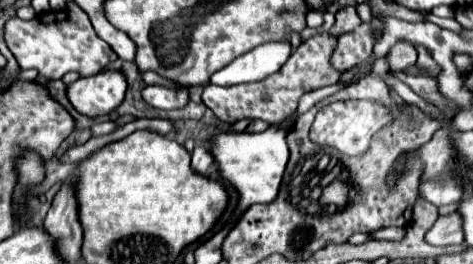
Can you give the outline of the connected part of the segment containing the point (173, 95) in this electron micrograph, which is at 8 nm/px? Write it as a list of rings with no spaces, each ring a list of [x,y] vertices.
[[[147,85],[143,89],[143,99],[155,109],[181,109],[189,101],[189,87],[163,87]]]

